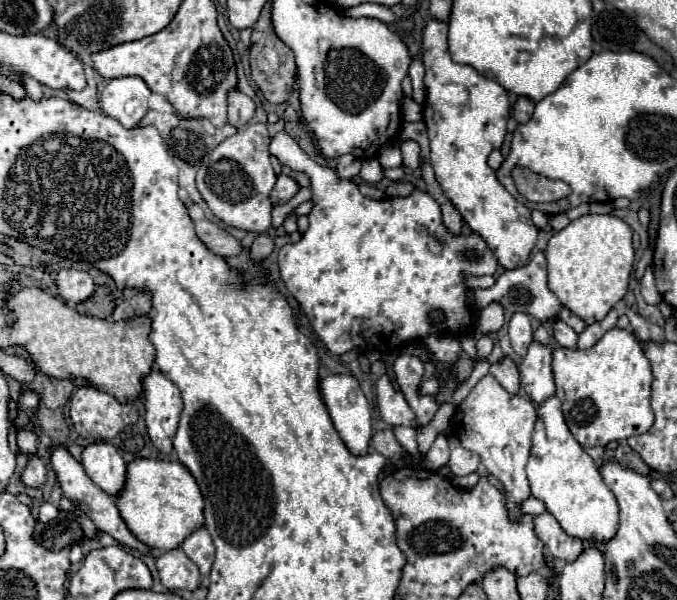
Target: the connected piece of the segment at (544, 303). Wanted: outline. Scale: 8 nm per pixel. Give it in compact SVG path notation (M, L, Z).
M536 252L534 258L522 266L522 268L514 268L514 270L506 270L492 288L488 290L470 290L470 302L478 308L486 308L486 304L490 302L500 302L506 310L510 312L526 312L530 316L534 316L536 320L552 320L558 312L560 312L560 302L558 298L550 292L548 288L548 280L546 280L546 256L542 252Z

